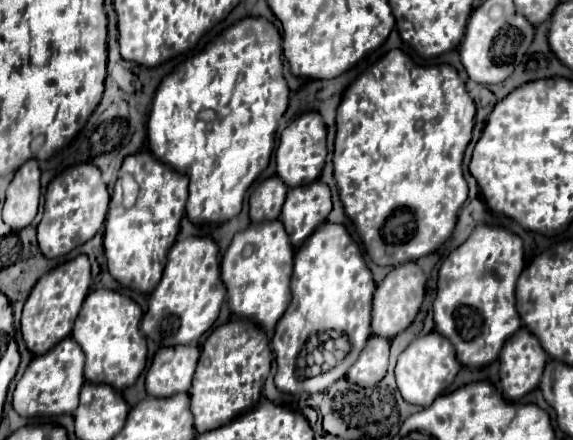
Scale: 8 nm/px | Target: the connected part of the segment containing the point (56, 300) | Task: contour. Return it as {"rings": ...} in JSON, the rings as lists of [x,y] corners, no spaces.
{"rings":[[[85,254],[65,264],[59,264],[57,268],[39,278],[39,282],[35,284],[23,306],[23,318],[21,318],[23,340],[33,354],[49,352],[55,344],[59,344],[63,338],[71,334],[73,322],[89,292],[89,282],[91,282],[91,266]]]}

